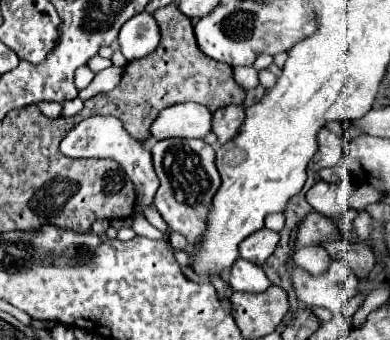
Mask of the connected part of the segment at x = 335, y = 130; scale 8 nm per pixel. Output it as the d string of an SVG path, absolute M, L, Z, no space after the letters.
M329 122L325 124L317 134L317 154L311 158L309 168L321 170L327 166L337 166L345 154L345 142L341 142L343 124L341 122Z

